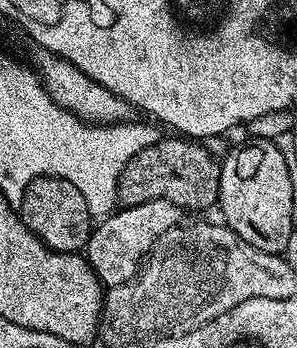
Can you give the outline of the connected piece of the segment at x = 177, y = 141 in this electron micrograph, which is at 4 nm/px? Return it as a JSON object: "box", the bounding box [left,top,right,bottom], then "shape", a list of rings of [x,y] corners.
{"box":[117,137,219,211],"shape":[[[161,137],[153,145],[141,149],[125,165],[125,169],[119,178],[117,193],[119,194],[119,203],[124,207],[141,205],[145,201],[173,201],[180,209],[187,207],[191,211],[203,211],[206,207],[214,208],[219,201],[219,164],[218,158],[211,156],[211,151],[202,142],[196,141],[190,137],[171,137],[167,139]]]}

